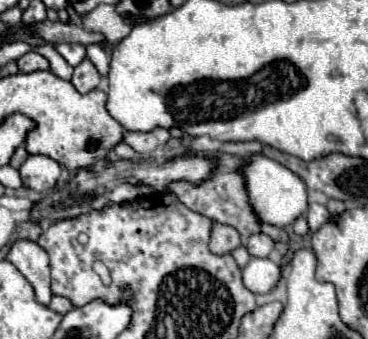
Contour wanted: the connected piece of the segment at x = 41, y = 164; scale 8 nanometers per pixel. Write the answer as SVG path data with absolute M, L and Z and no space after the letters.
M37 154L37 156L27 156L27 160L19 168L19 174L25 188L43 194L55 188L55 182L61 174L61 166L55 160Z

